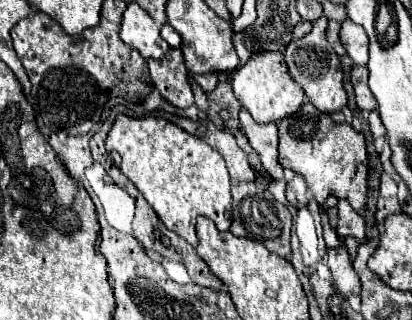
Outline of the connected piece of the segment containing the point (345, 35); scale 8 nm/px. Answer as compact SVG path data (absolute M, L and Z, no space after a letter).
M342 21L340 25L340 41L348 53L348 57L356 65L366 65L368 61L368 35L364 29L352 21Z

